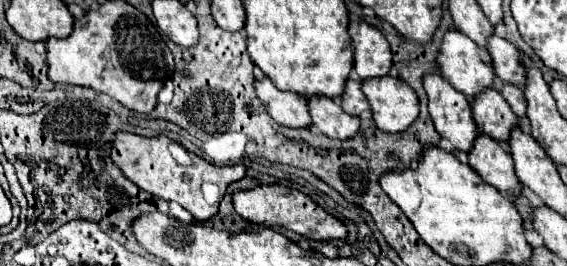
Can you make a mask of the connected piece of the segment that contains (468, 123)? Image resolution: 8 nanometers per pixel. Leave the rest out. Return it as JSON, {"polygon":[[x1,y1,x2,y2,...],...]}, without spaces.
{"polygon":[[425,74,423,88,429,98,429,114,441,138,447,138,457,150,469,152,477,136,471,106,441,74]]}

